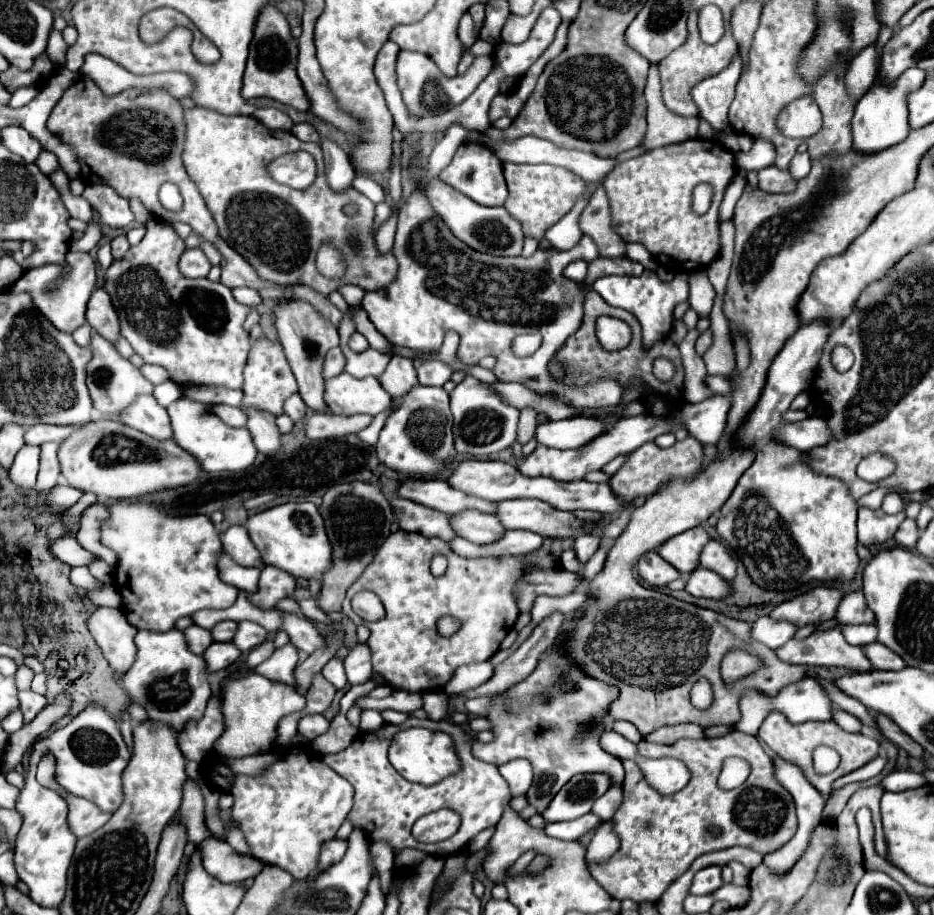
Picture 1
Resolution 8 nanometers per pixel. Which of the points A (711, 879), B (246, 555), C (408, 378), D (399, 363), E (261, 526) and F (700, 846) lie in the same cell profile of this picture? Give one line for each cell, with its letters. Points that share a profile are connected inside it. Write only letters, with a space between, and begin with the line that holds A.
A
B
C D
E
F

